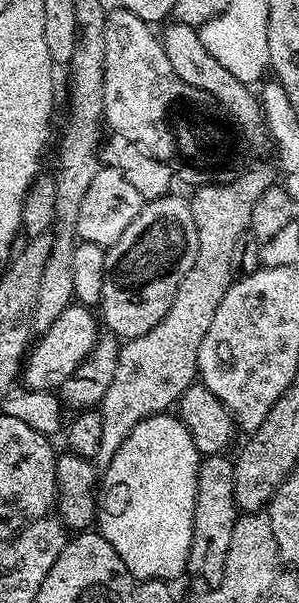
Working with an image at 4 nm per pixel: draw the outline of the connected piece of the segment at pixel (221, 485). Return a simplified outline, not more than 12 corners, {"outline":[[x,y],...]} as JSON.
{"outline":[[203,456],[187,572],[221,582],[233,526],[234,466]]}

